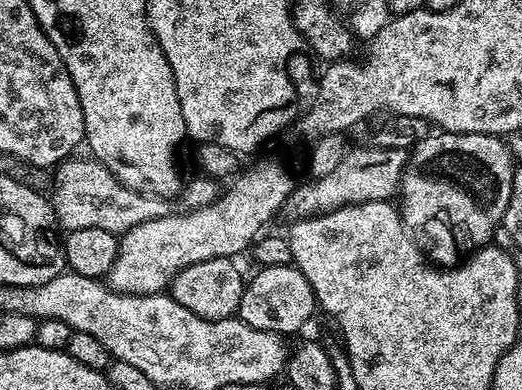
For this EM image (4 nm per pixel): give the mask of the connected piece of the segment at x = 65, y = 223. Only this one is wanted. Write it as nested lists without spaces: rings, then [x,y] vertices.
[[[65,159],[60,162],[55,170],[56,186],[50,192],[52,209],[56,212],[61,230],[102,227],[102,231],[123,235],[130,227],[148,221],[161,212],[159,200],[143,193],[135,193],[133,189],[120,184],[102,162],[95,159],[76,160]]]

